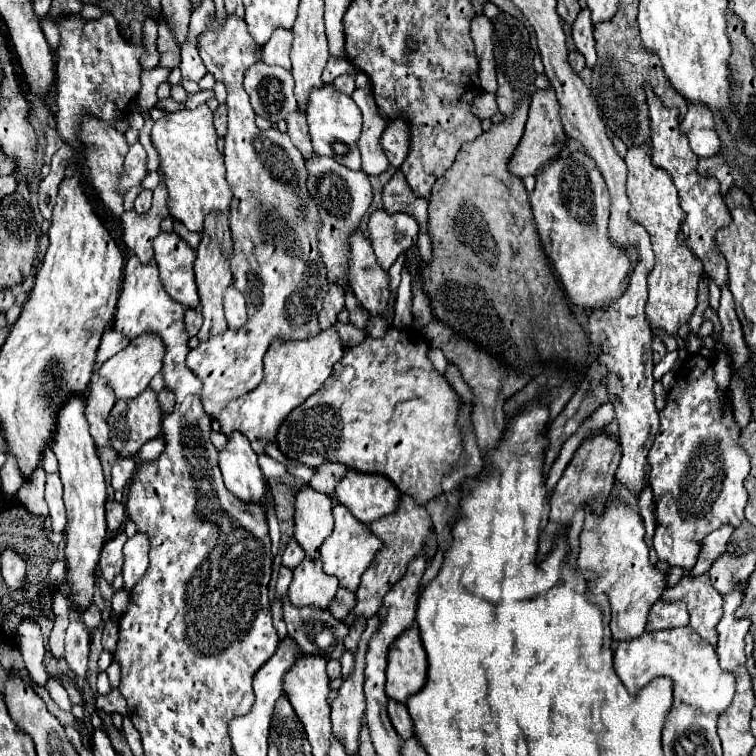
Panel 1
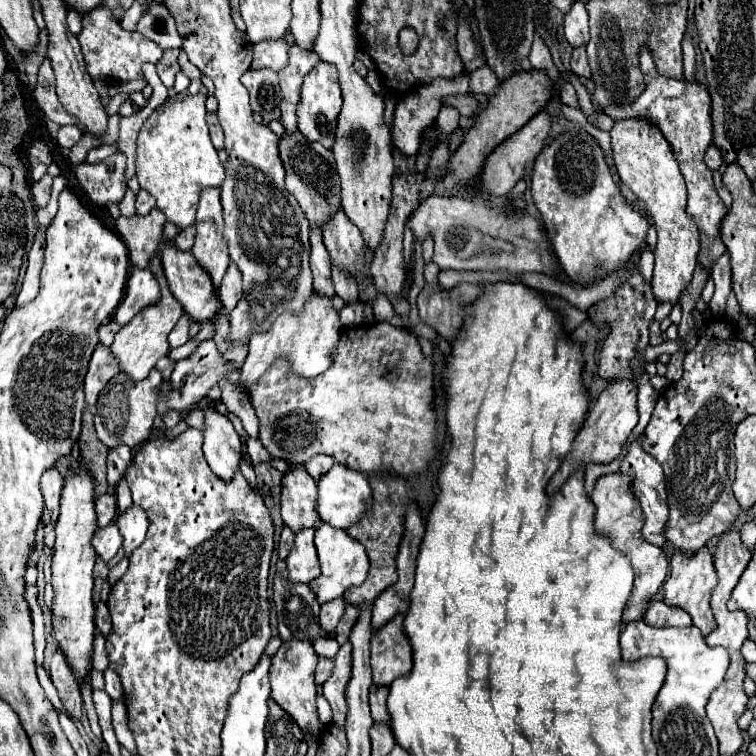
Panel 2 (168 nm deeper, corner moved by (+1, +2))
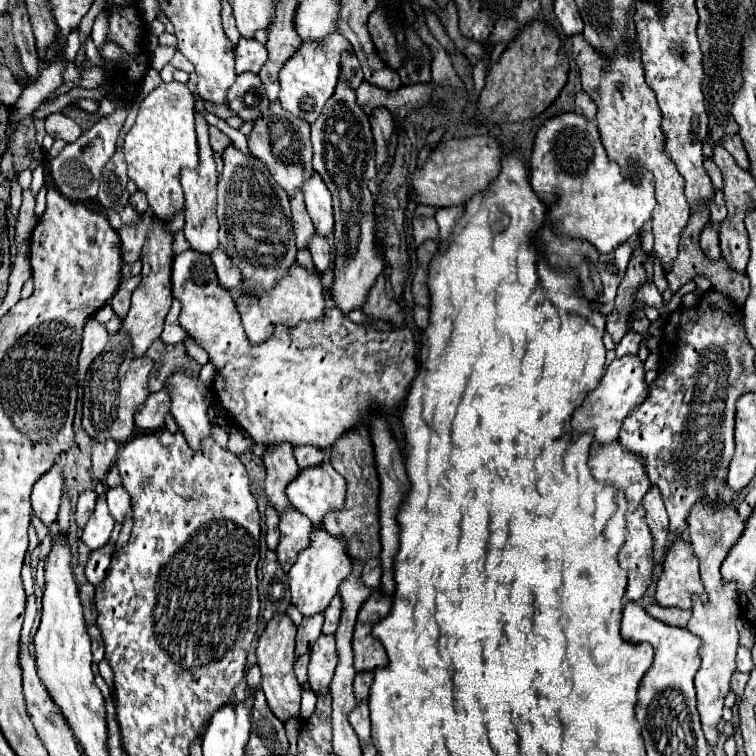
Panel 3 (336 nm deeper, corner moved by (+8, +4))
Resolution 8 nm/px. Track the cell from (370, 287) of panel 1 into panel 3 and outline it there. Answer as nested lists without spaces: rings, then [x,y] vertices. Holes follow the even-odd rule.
[[[313,173],[305,183],[303,183],[303,195],[305,195],[305,205],[307,211],[313,219],[315,231],[323,237],[331,235],[333,229],[333,207],[331,207],[331,193],[319,173]]]

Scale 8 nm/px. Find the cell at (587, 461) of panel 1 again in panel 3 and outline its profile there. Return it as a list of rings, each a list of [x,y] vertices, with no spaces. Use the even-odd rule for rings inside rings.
[[[625,355],[621,359],[613,359],[609,363],[605,375],[601,377],[597,389],[587,393],[583,405],[575,411],[573,421],[571,421],[573,423],[574,437],[577,438],[582,433],[593,431],[597,443],[617,441],[623,419],[627,417],[627,413],[631,413],[631,409],[635,405],[639,405],[639,401],[643,401],[643,397],[647,397],[647,393],[649,393],[649,387],[645,383],[643,361],[637,355]],[[574,429],[583,429],[583,431],[575,433]]]

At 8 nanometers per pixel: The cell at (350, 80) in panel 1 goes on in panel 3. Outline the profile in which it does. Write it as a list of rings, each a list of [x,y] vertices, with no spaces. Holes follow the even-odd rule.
[[[343,51],[341,53],[341,77],[347,79],[353,89],[357,89],[359,83],[363,81],[361,65],[359,65],[355,53],[351,53],[351,51]]]

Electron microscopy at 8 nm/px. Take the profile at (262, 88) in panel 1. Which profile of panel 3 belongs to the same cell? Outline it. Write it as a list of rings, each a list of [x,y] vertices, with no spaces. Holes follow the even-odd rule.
[[[255,73],[237,75],[235,83],[227,91],[227,107],[241,121],[255,121],[263,109],[267,109],[269,99],[265,95],[263,83]]]

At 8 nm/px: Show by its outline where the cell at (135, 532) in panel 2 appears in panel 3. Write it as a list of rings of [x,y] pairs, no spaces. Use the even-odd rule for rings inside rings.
[[[121,485],[119,487],[109,487],[105,495],[107,495],[107,505],[109,505],[109,511],[111,511],[113,519],[123,523],[125,513],[131,509],[131,497],[127,495],[127,491]]]

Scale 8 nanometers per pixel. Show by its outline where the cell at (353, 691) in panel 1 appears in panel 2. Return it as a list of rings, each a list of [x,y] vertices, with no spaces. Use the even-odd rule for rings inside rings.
[[[350,643],[342,645],[338,655],[334,657],[336,667],[332,677],[322,685],[324,687],[324,697],[330,703],[334,711],[332,723],[340,729],[346,727],[346,713],[348,713],[348,703],[346,703],[346,685],[352,675],[352,647]]]

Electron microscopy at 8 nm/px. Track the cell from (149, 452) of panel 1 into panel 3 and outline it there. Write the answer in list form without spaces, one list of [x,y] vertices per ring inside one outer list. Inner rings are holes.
[[[299,263],[291,265],[287,275],[283,275],[275,289],[263,291],[263,289],[251,289],[245,281],[239,283],[235,289],[237,297],[237,311],[243,321],[243,329],[247,331],[251,343],[263,343],[267,335],[271,335],[275,323],[287,323],[287,325],[297,325],[299,321],[313,321],[323,317],[325,309],[325,297],[323,297],[323,287],[319,281],[319,275],[315,271],[307,271]]]

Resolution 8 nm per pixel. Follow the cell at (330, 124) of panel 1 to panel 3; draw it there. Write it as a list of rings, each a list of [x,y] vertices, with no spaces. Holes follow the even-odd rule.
[[[337,31],[329,33],[321,43],[301,43],[301,47],[287,59],[287,63],[279,71],[279,85],[281,85],[279,103],[283,105],[283,109],[295,113],[295,117],[307,119],[309,123],[315,121],[315,117],[319,117],[323,105],[335,91],[339,79],[341,51],[353,52],[353,47]]]

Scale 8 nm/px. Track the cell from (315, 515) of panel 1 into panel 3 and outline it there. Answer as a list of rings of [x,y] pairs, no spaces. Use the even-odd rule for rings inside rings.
[[[277,443],[267,447],[263,455],[263,463],[267,467],[265,493],[271,505],[275,505],[279,513],[283,513],[283,507],[291,507],[291,503],[285,497],[287,481],[293,481],[301,471],[293,457],[293,447],[289,443]]]

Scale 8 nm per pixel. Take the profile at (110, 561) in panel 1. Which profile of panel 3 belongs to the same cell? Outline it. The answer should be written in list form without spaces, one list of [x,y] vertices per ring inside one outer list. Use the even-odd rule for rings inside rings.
[[[99,495],[97,503],[95,503],[95,509],[93,509],[93,515],[89,517],[87,525],[83,527],[81,541],[89,549],[99,549],[99,547],[103,547],[109,541],[113,525],[115,525],[115,519],[109,515],[109,509],[107,509],[107,503],[105,503],[105,495]]]

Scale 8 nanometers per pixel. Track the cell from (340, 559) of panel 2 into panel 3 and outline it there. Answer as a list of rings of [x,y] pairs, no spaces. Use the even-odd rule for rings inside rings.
[[[317,527],[313,529],[313,541],[311,547],[307,547],[303,553],[299,553],[295,565],[289,569],[289,593],[291,603],[301,611],[303,617],[313,617],[317,613],[323,613],[331,599],[335,597],[339,583],[351,573],[351,559],[347,555],[347,549],[343,549],[343,541],[329,535],[325,529]]]

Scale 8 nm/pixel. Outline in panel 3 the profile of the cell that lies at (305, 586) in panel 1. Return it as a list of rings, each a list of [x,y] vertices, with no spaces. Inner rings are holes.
[[[285,509],[281,513],[279,521],[279,545],[275,549],[277,559],[285,571],[291,569],[291,565],[297,561],[297,555],[311,545],[311,531],[313,523],[303,517],[297,509]]]

